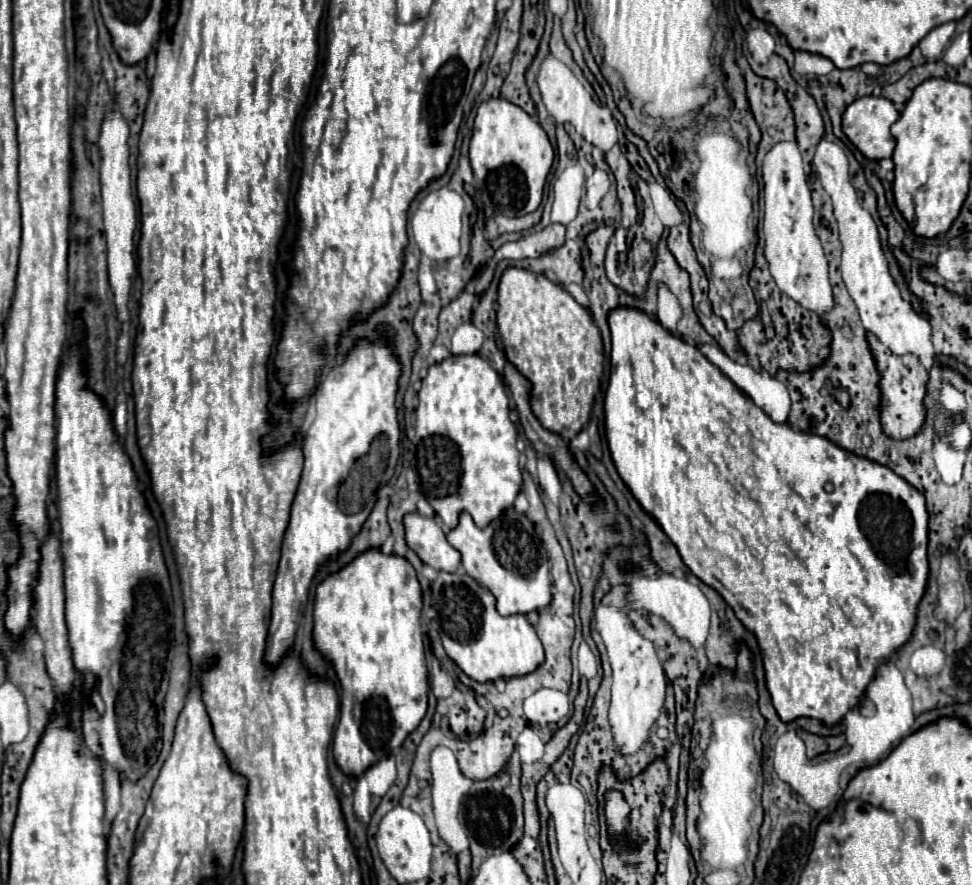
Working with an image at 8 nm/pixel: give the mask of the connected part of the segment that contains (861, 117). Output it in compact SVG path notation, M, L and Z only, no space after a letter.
M868 95L868 97L860 97L856 99L852 105L846 107L844 111L844 117L842 117L842 129L846 133L846 137L856 145L856 149L868 157L868 159L874 159L874 161L880 161L880 159L888 159L892 157L894 153L894 147L896 147L896 141L890 133L890 127L898 121L898 111L894 109L892 101L884 99L884 97L874 97L874 95Z

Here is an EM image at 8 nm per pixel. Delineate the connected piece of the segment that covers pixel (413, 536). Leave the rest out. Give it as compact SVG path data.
M420 513L404 517L406 541L416 555L436 571L454 573L460 567L460 553L446 541L444 531L434 519L426 519Z

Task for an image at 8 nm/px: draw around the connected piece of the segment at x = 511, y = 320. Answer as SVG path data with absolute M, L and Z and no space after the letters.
M506 269L498 287L498 327L502 333L502 343L506 357L518 367L518 371L532 383L532 411L540 423L562 435L566 441L574 439L590 419L594 395L600 387L603 375L604 352L602 337L590 311L574 301L574 297L558 283L552 283L542 273L526 269Z

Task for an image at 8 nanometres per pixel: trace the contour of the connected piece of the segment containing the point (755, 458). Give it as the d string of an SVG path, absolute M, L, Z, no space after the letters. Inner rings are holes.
M624 307L614 309L610 313L608 323L612 331L612 369L604 405L606 439L622 481L630 487L638 503L660 523L670 541L678 547L686 567L700 581L714 587L734 609L742 625L754 633L764 663L766 689L780 719L794 721L798 717L814 717L824 721L826 725L842 721L846 711L858 705L858 699L872 681L876 667L888 657L892 657L892 653L896 653L912 635L916 607L922 599L928 579L928 513L924 495L908 481L898 477L892 469L866 457L858 457L856 453L834 445L826 437L794 431L788 423L774 423L694 345L686 345L682 339L670 335L656 319L644 315L642 311ZM826 485L832 485L832 491L826 491Z

